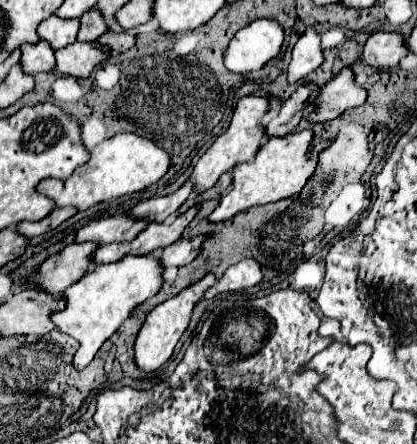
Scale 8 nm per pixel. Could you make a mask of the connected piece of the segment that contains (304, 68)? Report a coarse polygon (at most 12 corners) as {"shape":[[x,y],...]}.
{"shape":[[307,28],[289,64],[295,84],[323,64],[321,34]]}

